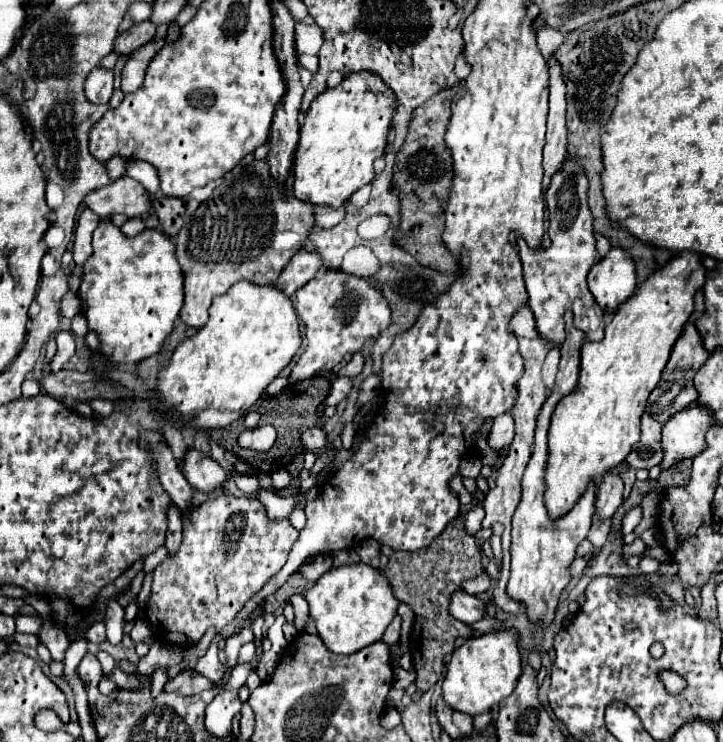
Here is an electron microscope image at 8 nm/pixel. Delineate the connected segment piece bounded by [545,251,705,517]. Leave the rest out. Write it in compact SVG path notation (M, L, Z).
M681 251L661 269L655 269L639 289L617 307L601 341L583 343L579 385L571 395L559 401L549 427L545 505L551 517L567 513L587 483L591 479L599 483L603 473L619 465L639 441L647 397L657 387L673 345L683 335L693 311L693 295L703 283L705 265L701 255Z

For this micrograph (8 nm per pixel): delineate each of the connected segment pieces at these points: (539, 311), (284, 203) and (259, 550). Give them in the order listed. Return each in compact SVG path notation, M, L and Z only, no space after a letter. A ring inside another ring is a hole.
M567 157L561 169L551 177L551 183L545 191L545 205L549 213L549 225L551 225L551 247L531 249L523 239L517 239L519 257L523 263L523 281L529 293L529 307L535 315L537 331L547 341L563 343L565 307L571 307L571 303L577 297L581 297L583 287L589 289L587 285L589 269L599 261L587 191L589 191L589 179L585 169L577 165L573 157Z
M255 159L251 163L239 163L235 169L231 169L223 181L215 187L211 197L199 205L195 211L191 223L183 225L179 235L175 237L175 249L177 249L177 261L181 265L181 271L185 275L185 303L181 309L181 319L191 327L205 325L209 317L209 307L215 295L223 295L231 285L235 285L241 279L249 279L259 285L275 283L281 275L283 267L289 263L289 259L303 247L303 241L311 235L315 227L315 205L309 201L301 201L293 195L291 189L287 189L285 183L279 183L271 171L269 163L263 159ZM283 231L295 233L293 239L301 243L293 243L293 249L277 249L275 237Z
M219 493L199 507L191 507L183 515L183 541L177 553L169 555L157 569L147 599L147 617L153 623L151 631L157 639L185 645L197 643L209 627L221 631L229 625L241 607L285 565L299 531L289 519L269 519L265 507L253 497L233 497Z

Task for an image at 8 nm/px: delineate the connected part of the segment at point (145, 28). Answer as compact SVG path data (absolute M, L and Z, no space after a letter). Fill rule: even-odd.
M151 19L141 21L139 25L133 25L129 31L125 31L125 33L121 33L121 35L117 37L115 51L117 51L117 53L123 53L123 55L133 53L135 49L139 49L141 45L145 45L147 41L153 39L155 29L157 29L157 25L153 25Z

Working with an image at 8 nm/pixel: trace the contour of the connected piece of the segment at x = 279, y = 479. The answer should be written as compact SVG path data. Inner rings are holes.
M285 469L275 471L271 477L273 477L273 487L275 487L275 489L283 489L283 487L291 485L291 483L297 479L295 475L291 475L291 473L289 473L289 471L285 471Z

